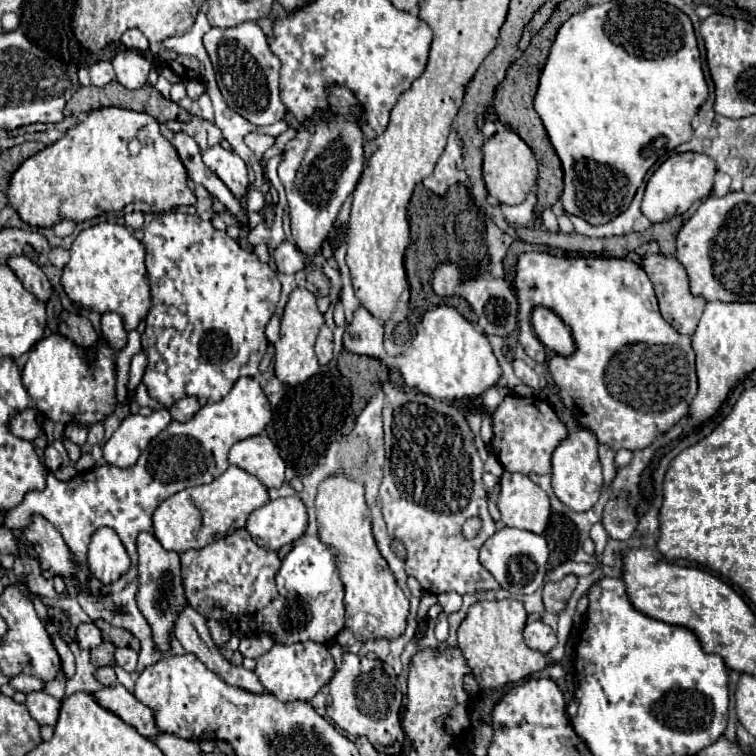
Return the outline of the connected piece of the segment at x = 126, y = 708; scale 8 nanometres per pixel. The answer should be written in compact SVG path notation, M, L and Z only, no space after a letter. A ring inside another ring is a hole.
M108 686L98 692L94 692L96 700L100 706L112 710L116 716L120 716L126 724L134 726L142 736L154 740L156 734L160 734L156 720L154 720L154 710L144 706L132 692L128 692L124 686Z

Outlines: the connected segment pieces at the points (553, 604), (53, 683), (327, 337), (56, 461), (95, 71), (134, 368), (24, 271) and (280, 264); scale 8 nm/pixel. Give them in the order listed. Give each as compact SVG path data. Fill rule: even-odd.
M568 574L560 582L548 582L546 584L546 588L544 588L544 606L546 606L548 612L560 614L566 608L568 598L572 596L572 592L576 588L576 580L578 578L574 574Z
M60 672L54 680L50 680L48 684L44 684L44 692L50 694L50 696L54 696L54 698L64 698L64 686L66 686L66 678Z
M324 324L318 334L318 340L316 340L316 356L320 360L320 366L326 366L332 360L332 348L334 348L332 330Z
M48 444L46 450L44 450L44 464L46 464L46 468L48 468L50 472L56 472L56 470L60 468L60 462L62 462L60 454L56 452L56 448L54 448L52 444Z
M108 60L104 62L96 62L92 68L90 68L90 80L94 86L106 86L108 82L112 82L116 78L114 74L114 68Z
M140 350L140 352L132 358L132 364L130 364L130 382L128 382L128 390L130 390L130 392L134 392L134 390L138 388L138 384L142 382L146 364L148 364L148 358L146 358L146 354Z
M12 256L6 260L6 266L18 276L18 280L24 284L24 288L28 292L32 292L38 300L46 302L52 294L52 286L46 278L46 274L42 272L40 266L36 266L32 260L24 258L24 256Z
M282 242L274 250L274 262L278 272L298 272L304 268L304 256L296 250L292 242Z

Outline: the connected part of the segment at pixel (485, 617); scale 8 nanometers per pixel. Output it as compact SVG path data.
M480 600L468 608L466 618L458 628L458 648L462 650L472 674L482 690L496 690L504 684L518 682L528 674L546 668L548 660L542 652L530 650L524 644L522 630L526 626L526 610L520 600Z

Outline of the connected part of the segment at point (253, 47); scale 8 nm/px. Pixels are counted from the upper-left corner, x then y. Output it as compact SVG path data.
M244 22L234 28L212 28L204 36L204 46L210 54L218 88L234 112L258 126L284 118L286 106L282 104L278 90L280 60L272 54L266 34L256 22Z

